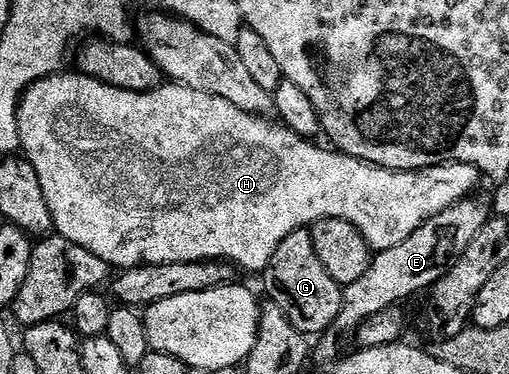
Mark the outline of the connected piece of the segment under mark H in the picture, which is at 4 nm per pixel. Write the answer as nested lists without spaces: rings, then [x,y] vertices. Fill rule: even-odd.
[[[67,73],[50,74],[47,78],[34,82],[23,93],[19,104],[19,145],[27,161],[33,164],[37,180],[41,180],[45,204],[52,214],[54,233],[65,236],[65,240],[73,240],[73,244],[81,244],[81,248],[93,252],[93,256],[101,256],[101,260],[105,260],[111,268],[220,261],[229,262],[240,271],[262,272],[266,270],[269,260],[273,260],[273,252],[277,252],[277,244],[281,244],[285,236],[310,227],[311,223],[320,222],[322,218],[340,218],[353,224],[359,229],[361,236],[365,236],[372,251],[397,248],[397,244],[401,244],[401,240],[409,240],[409,236],[413,236],[413,232],[417,232],[417,228],[421,228],[425,220],[445,212],[445,208],[457,204],[461,199],[474,195],[475,185],[481,181],[476,166],[460,162],[426,166],[423,170],[387,170],[384,166],[373,166],[331,148],[322,150],[315,146],[319,144],[297,136],[282,124],[267,122],[271,120],[245,112],[237,108],[237,104],[229,104],[229,100],[221,96],[213,96],[209,92],[194,90],[182,84],[164,84],[149,92],[125,92],[125,88],[101,84],[101,80],[90,78],[88,74]]]

